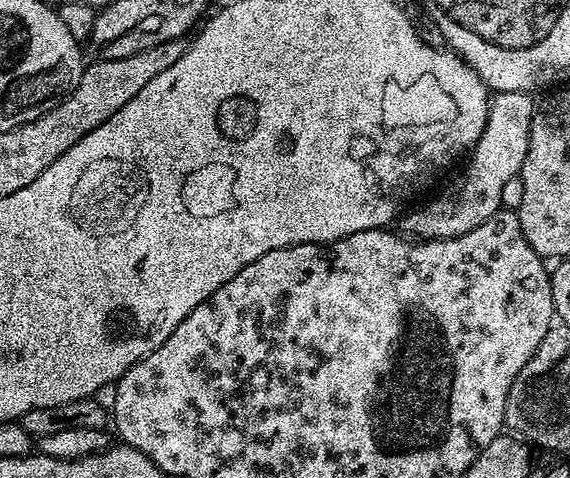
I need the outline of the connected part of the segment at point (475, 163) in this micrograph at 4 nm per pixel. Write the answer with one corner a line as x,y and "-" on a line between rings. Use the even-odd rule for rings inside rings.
500,91
491,98
484,133
480,133
476,145
470,148
465,160
466,168
435,199
428,200
415,211
407,210
401,216
401,230
407,236
415,239
460,237
476,229
476,225
484,225
484,221
502,207
504,185
519,178
528,153
529,130
532,129
536,106
534,98
533,94
525,91

